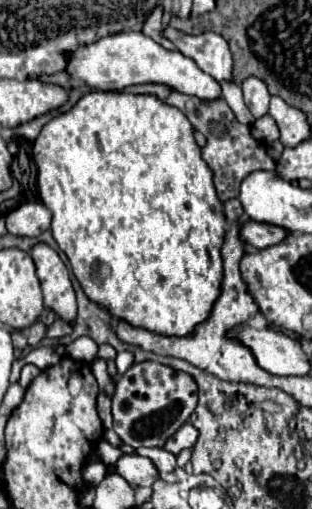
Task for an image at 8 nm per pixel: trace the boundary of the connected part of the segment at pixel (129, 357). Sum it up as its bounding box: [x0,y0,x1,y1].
[115,352,133,376]

